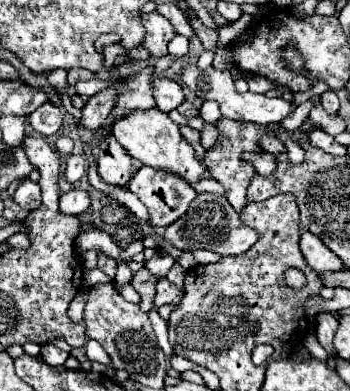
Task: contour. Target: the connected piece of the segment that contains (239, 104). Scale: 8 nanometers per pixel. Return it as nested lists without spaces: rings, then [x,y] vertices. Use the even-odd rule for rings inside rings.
[[[187,66],[183,70],[181,80],[183,80],[183,84],[187,88],[191,88],[199,96],[199,100],[215,100],[215,102],[219,102],[223,118],[231,118],[231,120],[239,120],[239,122],[273,124],[273,122],[283,122],[295,110],[295,104],[287,102],[283,98],[267,98],[267,96],[259,96],[259,94],[253,94],[253,92],[239,94],[235,90],[235,86],[233,86],[233,78],[231,78],[229,70],[217,70],[213,66],[209,70],[199,70],[197,66]]]

